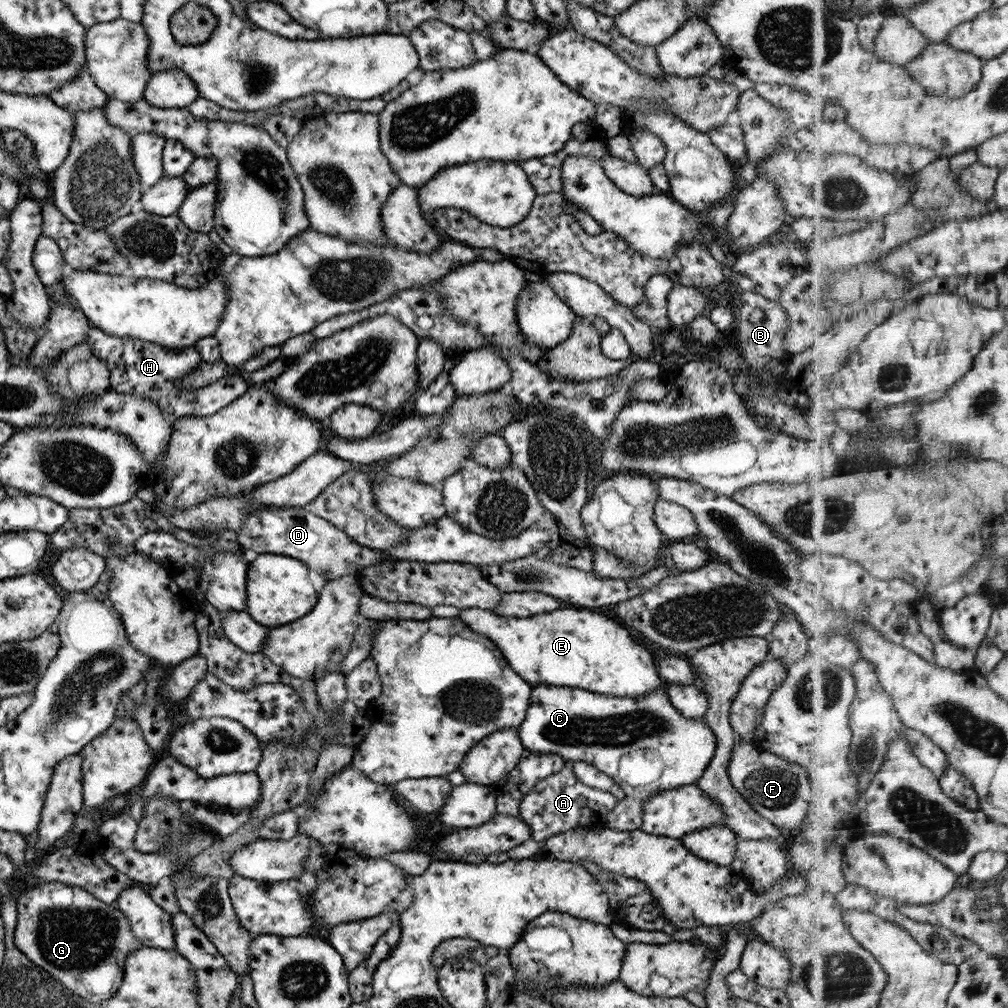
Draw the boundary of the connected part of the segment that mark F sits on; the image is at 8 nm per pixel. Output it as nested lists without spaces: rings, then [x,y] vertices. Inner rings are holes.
[[[735,732],[737,740],[732,747],[730,759],[726,768],[731,786],[743,797],[743,800],[759,815],[778,827],[783,834],[793,835],[805,818],[808,802],[811,800],[807,775],[805,769],[799,764],[787,762],[767,751],[757,750],[751,743],[740,739]]]

